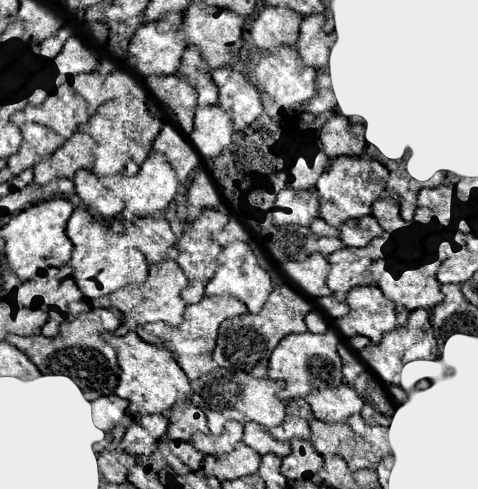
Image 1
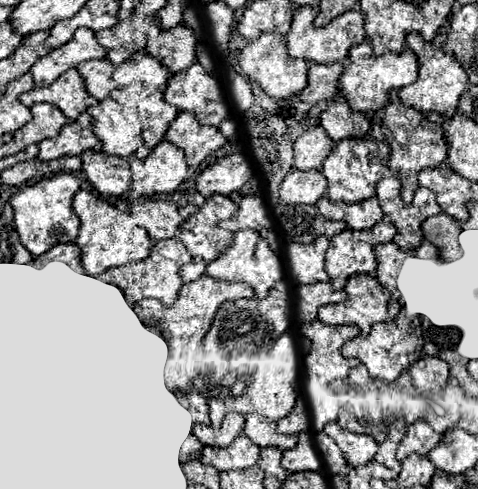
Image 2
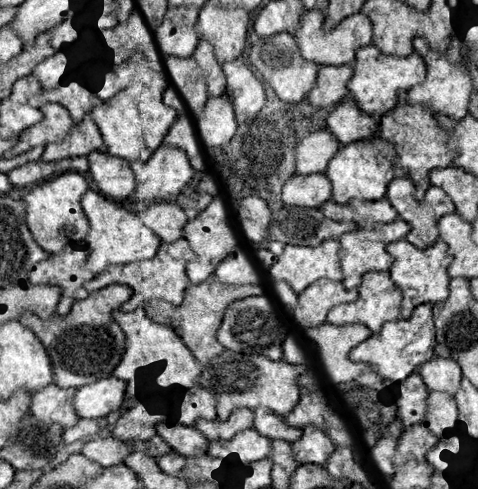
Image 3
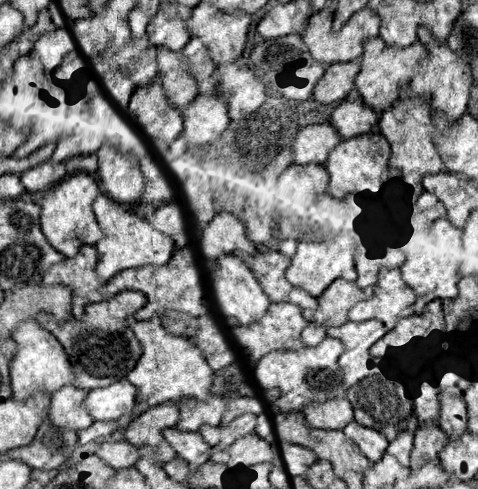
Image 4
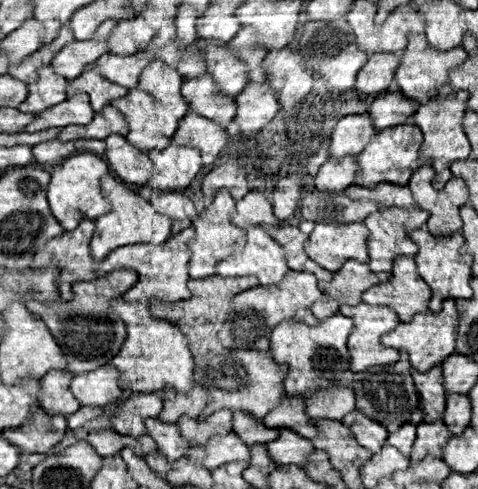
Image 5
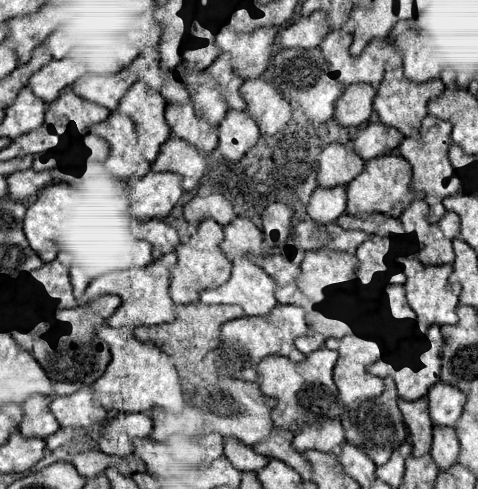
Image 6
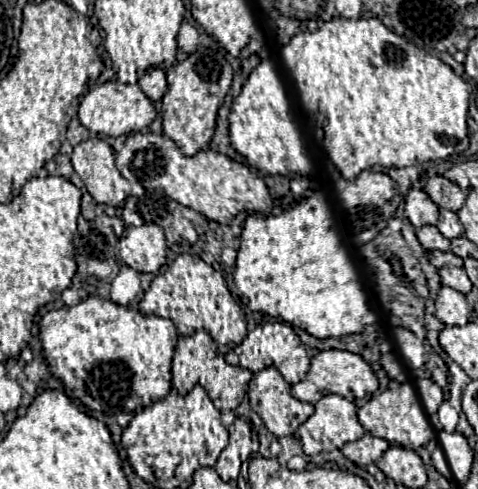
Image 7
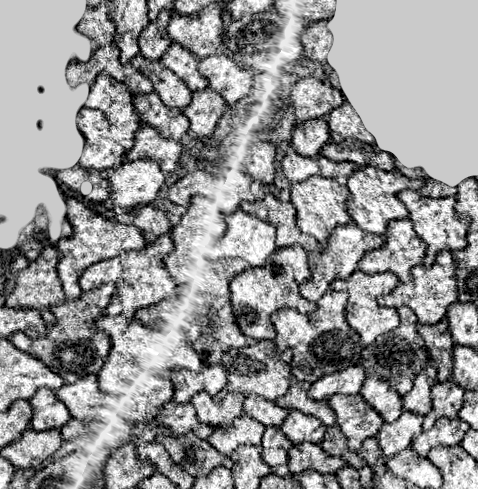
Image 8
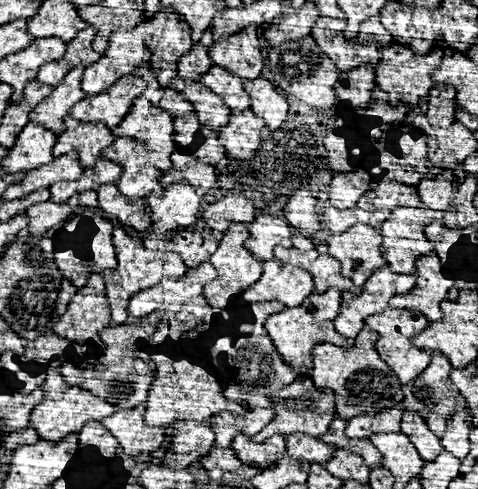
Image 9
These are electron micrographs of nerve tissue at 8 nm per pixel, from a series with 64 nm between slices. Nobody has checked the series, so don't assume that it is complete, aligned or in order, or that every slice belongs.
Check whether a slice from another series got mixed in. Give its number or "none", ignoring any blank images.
7

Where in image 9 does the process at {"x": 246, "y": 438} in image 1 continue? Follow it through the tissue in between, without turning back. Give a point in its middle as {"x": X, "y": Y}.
{"x": 301, "y": 447}

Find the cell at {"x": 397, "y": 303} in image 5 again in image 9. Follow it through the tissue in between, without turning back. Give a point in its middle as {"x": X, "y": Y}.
{"x": 433, "y": 284}

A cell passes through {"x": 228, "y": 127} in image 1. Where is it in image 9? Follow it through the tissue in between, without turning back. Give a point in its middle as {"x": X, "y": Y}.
{"x": 242, "y": 138}

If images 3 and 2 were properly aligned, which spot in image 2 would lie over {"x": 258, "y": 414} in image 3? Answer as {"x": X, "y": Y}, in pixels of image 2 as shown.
{"x": 250, "y": 423}

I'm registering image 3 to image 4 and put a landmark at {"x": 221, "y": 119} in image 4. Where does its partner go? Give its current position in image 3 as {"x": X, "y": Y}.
{"x": 229, "y": 124}

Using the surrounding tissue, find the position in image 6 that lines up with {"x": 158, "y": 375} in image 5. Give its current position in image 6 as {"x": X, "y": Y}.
{"x": 145, "y": 394}

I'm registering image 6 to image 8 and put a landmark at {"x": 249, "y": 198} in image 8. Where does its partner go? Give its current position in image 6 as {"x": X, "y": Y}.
{"x": 257, "y": 254}

